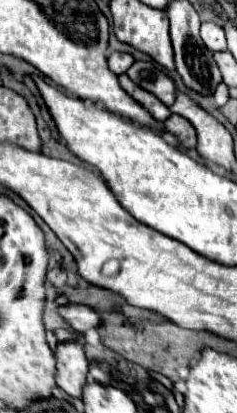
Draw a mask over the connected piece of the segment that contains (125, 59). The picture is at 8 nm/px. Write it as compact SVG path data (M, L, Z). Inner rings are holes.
M113 51L111 55L109 55L109 67L111 67L111 71L115 71L117 75L121 75L121 73L125 73L131 65L133 65L133 55L129 55L129 53L117 53L117 51Z

